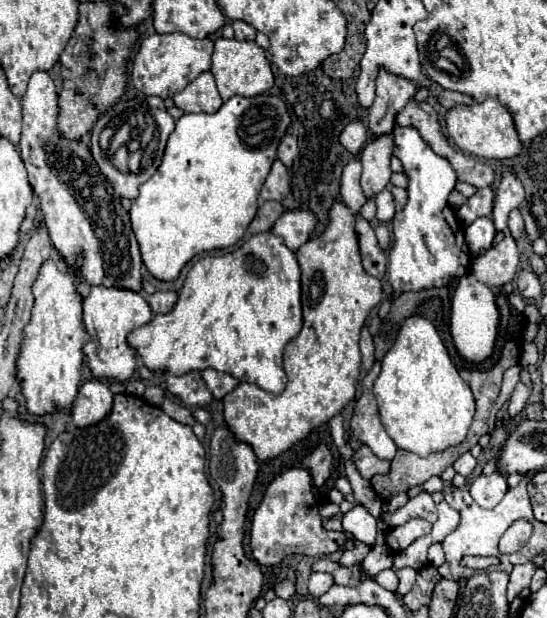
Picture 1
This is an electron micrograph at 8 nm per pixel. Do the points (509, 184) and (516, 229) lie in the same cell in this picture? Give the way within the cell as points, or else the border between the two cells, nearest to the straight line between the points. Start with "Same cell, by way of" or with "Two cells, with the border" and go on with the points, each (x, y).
Two cells, with the border (508, 232), (507, 223), (509, 213), (512, 210), (519, 209)

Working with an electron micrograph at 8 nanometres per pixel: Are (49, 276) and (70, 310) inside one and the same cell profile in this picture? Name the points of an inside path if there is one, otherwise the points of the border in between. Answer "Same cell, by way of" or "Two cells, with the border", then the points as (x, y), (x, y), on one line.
Same cell, by way of (61, 293)

